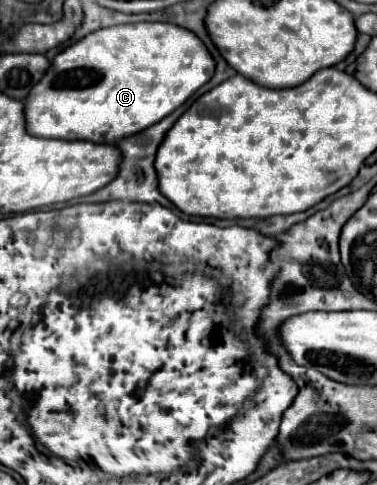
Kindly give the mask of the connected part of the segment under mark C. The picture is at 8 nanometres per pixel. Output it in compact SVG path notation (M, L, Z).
M139 22L103 28L77 40L73 46L55 56L51 68L41 82L31 88L25 100L27 132L43 138L117 142L125 136L141 132L179 108L195 94L215 72L215 60L205 44L181 26L167 22Z

